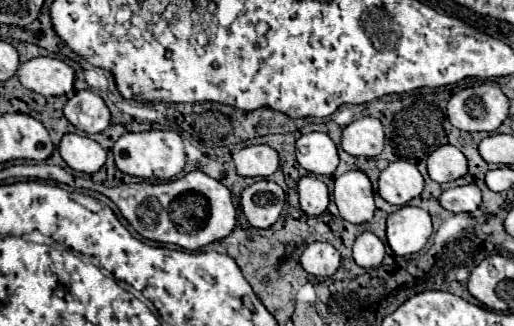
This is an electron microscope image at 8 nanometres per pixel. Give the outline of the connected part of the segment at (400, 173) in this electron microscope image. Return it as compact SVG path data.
M406 160L392 162L382 170L378 180L378 194L396 206L406 206L412 198L420 196L424 190L424 178L418 168Z

